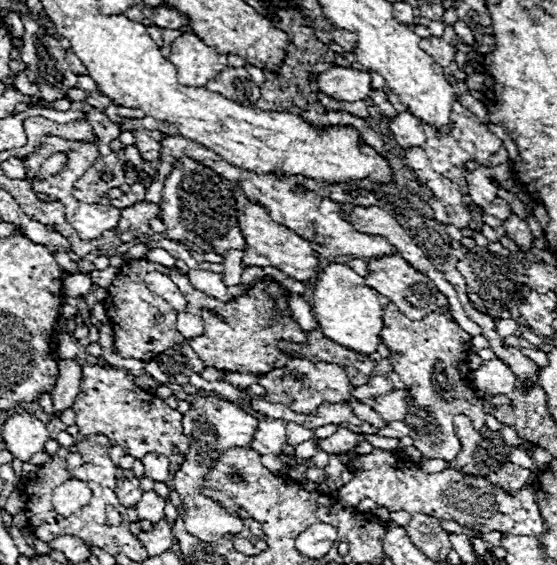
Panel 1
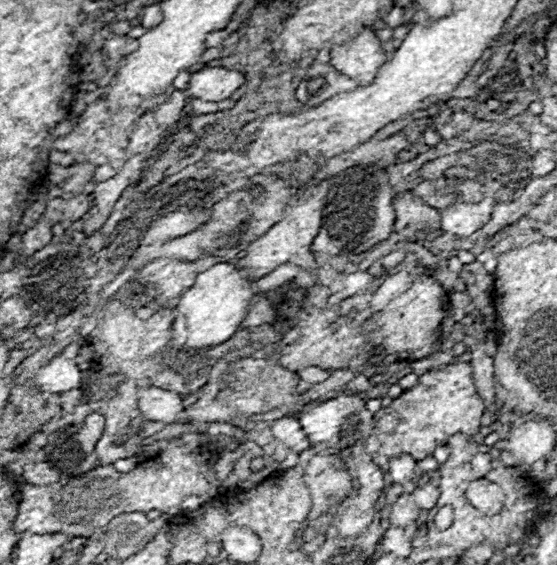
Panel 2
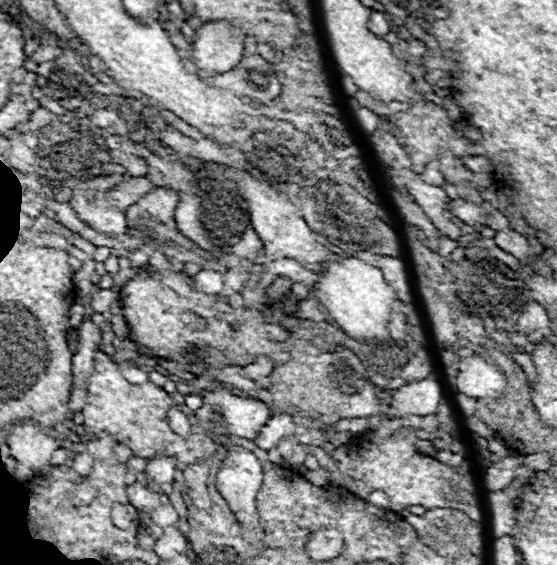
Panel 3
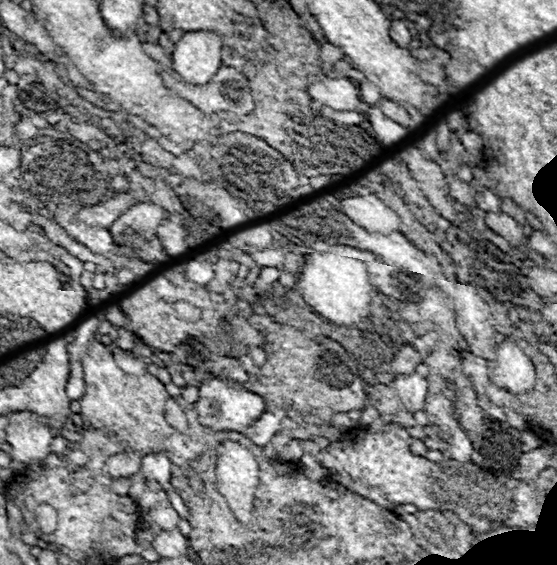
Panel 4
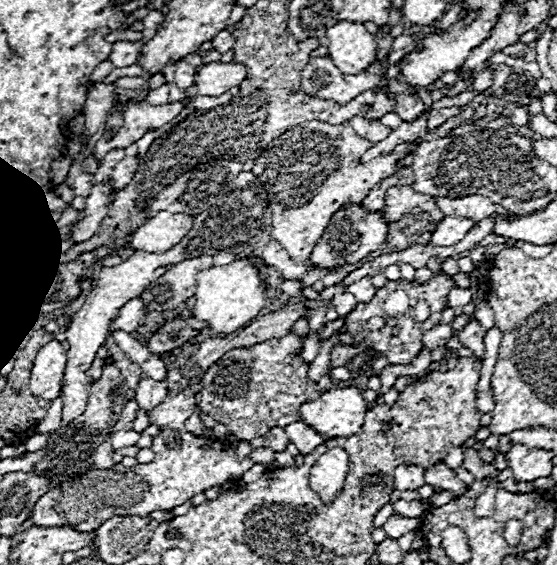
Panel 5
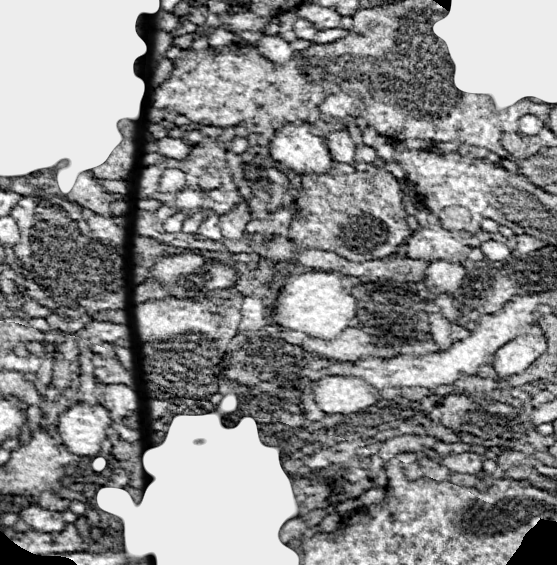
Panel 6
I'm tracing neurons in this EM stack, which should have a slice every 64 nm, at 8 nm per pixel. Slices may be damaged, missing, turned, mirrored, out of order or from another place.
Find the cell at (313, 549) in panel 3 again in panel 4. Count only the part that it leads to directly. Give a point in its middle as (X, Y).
(328, 546)

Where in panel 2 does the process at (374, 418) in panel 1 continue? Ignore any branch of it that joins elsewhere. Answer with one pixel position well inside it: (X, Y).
(244, 389)

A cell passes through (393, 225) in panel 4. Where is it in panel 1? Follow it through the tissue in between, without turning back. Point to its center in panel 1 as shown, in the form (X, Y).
(372, 220)

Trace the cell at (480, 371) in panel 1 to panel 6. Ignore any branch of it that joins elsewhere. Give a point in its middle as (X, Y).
(517, 356)

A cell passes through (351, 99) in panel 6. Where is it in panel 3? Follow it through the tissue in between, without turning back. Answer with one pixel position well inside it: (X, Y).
(239, 482)

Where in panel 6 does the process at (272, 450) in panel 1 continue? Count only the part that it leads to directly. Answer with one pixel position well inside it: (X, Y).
(341, 147)

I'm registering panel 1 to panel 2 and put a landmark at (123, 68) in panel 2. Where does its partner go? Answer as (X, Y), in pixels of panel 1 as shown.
(433, 68)

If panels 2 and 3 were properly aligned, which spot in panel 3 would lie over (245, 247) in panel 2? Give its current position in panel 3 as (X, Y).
(332, 242)

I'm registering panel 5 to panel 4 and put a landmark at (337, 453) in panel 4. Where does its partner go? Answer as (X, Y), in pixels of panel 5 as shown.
(226, 461)

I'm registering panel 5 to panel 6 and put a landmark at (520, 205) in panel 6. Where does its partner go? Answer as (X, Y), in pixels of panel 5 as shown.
(130, 490)

